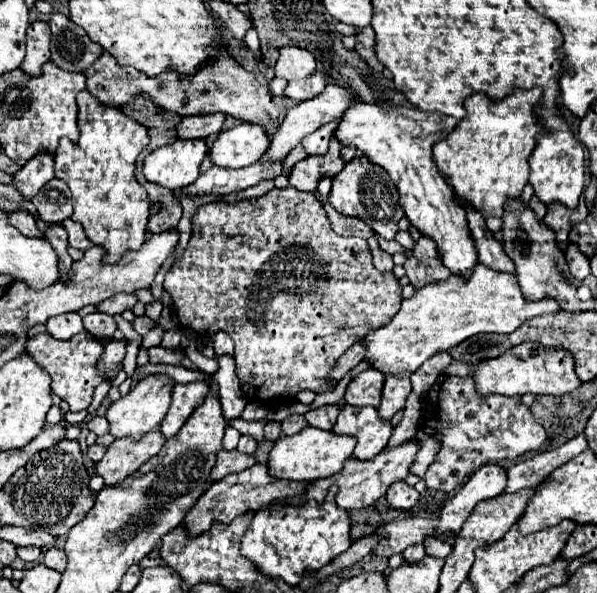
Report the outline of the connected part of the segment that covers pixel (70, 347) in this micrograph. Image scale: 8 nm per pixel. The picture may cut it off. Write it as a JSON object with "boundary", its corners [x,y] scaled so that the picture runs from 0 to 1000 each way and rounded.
{"boundary":[[[67,562],[44,578],[44,592],[87,632],[87,663],[117,683],[117,693],[137,693],[154,680],[154,659],[174,642],[164,609],[174,595],[174,585],[164,572],[127,565],[111,575],[87,568],[84,562]]]}

